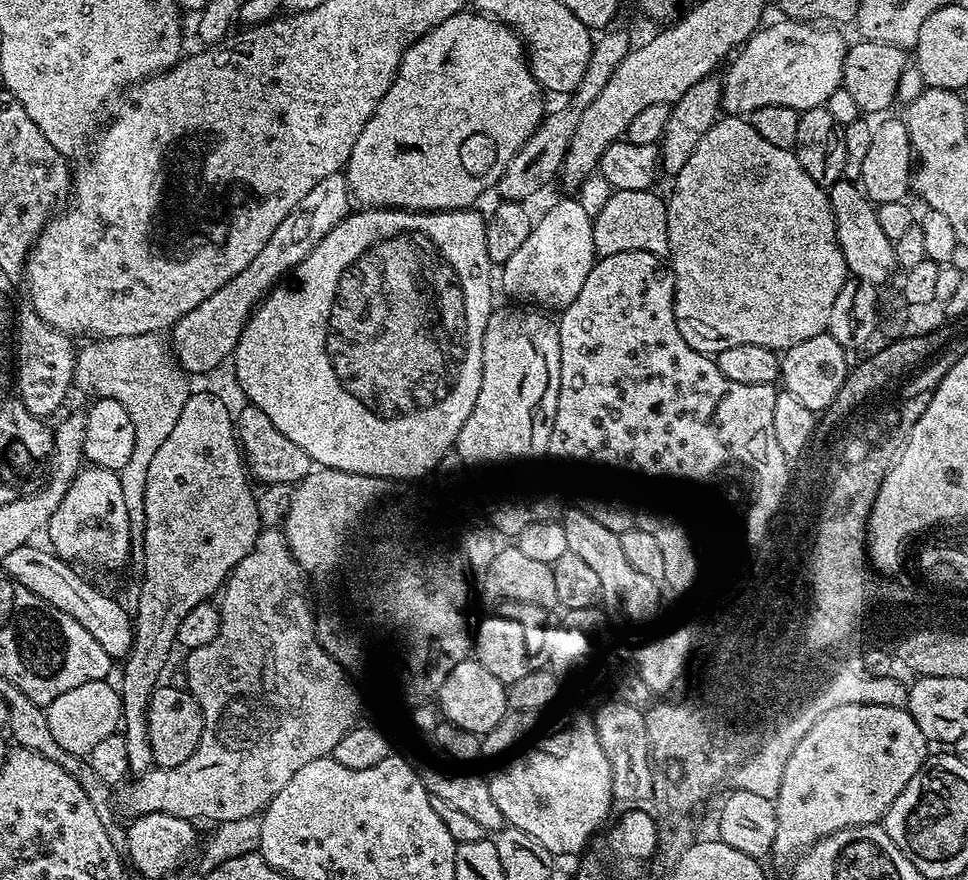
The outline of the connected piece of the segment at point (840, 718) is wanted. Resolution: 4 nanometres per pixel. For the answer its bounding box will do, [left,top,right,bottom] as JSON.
[771,704,930,861]

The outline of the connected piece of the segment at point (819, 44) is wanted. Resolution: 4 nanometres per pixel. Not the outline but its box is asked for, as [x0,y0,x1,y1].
[722,19,846,116]

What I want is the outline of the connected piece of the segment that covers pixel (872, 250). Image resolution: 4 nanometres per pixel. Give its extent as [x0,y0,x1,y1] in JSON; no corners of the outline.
[830,178,898,286]

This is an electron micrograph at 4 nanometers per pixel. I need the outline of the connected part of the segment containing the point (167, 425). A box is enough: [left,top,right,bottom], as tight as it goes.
[72,333,192,617]

